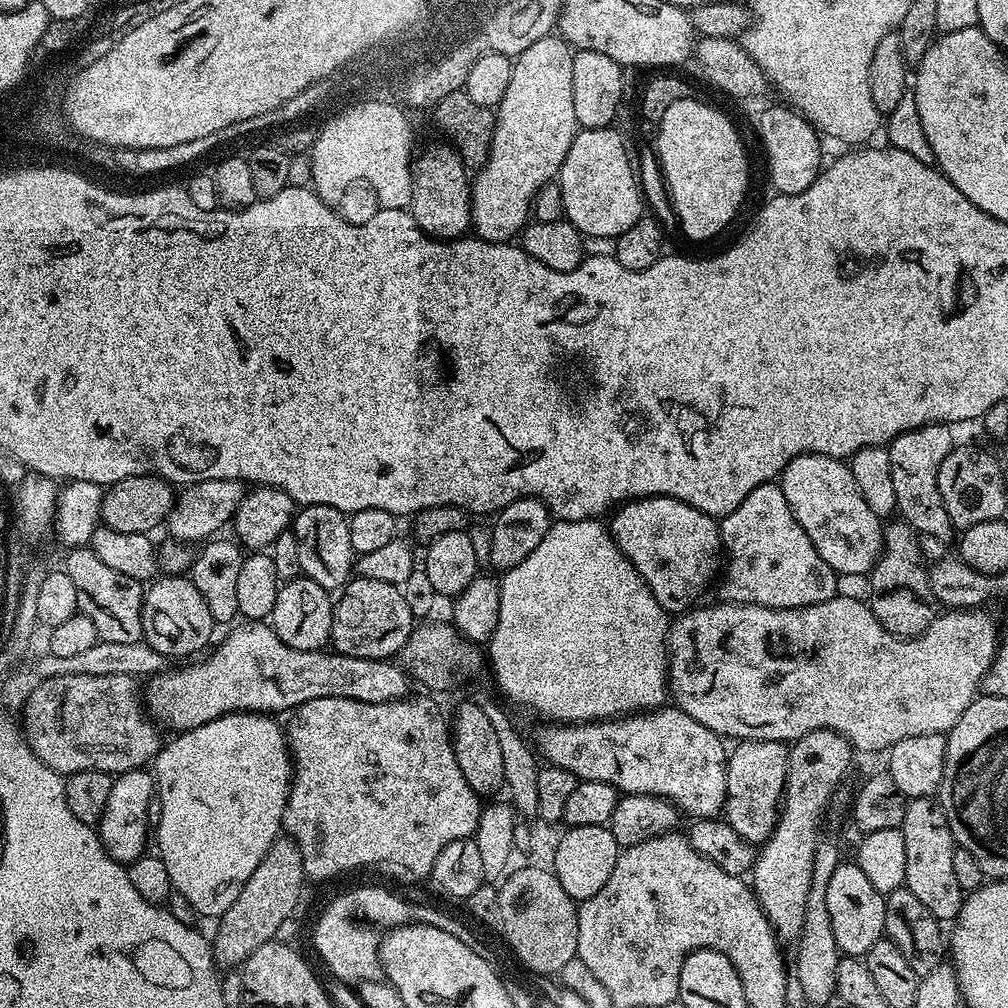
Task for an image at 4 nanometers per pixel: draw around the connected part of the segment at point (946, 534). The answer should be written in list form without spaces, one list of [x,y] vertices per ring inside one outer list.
[[[927,424],[921,428],[910,430],[898,438],[894,438],[892,443],[887,445],[890,454],[890,475],[894,477],[894,498],[896,499],[896,512],[901,516],[903,523],[910,525],[919,534],[931,534],[934,538],[948,542],[954,536],[954,529],[950,522],[950,514],[946,514],[946,506],[942,502],[942,494],[938,490],[938,470],[950,454],[954,446],[952,440],[953,429],[946,424]]]

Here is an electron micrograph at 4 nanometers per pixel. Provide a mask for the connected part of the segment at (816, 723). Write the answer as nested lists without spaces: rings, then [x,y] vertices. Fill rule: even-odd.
[[[837,594],[834,598],[830,598],[826,602],[818,602],[814,606],[802,606],[801,608],[767,608],[766,606],[758,606],[757,604],[729,604],[727,602],[719,602],[720,604],[712,604],[709,608],[700,608],[701,606],[693,607],[691,610],[677,615],[671,621],[668,630],[668,639],[666,641],[668,646],[668,691],[671,699],[674,701],[675,707],[682,709],[686,714],[690,714],[690,718],[694,718],[702,726],[706,726],[711,732],[716,733],[721,738],[729,738],[733,741],[739,742],[741,740],[779,740],[781,742],[791,742],[802,738],[806,734],[810,734],[810,730],[818,730],[819,728],[829,728],[830,731],[836,732],[839,736],[845,736],[849,744],[857,753],[860,752],[880,752],[883,753],[889,748],[893,748],[898,742],[902,742],[902,738],[914,738],[918,734],[947,734],[953,726],[958,722],[958,718],[962,718],[962,714],[966,710],[966,706],[970,706],[973,700],[976,699],[978,693],[981,691],[984,683],[984,676],[990,670],[990,666],[996,657],[996,650],[1000,647],[1000,638],[1002,635],[1001,629],[996,629],[996,620],[990,613],[984,612],[983,607],[974,608],[971,610],[948,610],[943,614],[937,615],[936,619],[932,621],[931,626],[927,628],[921,636],[913,636],[905,638],[902,636],[895,636],[893,632],[888,632],[886,626],[882,626],[882,622],[878,622],[878,618],[874,618],[871,608],[863,599],[855,600],[852,596],[844,596],[844,594]]]

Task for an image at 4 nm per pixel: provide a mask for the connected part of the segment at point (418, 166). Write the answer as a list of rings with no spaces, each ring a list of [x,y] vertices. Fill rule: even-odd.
[[[432,144],[414,160],[410,211],[416,225],[437,240],[455,240],[469,231],[472,223],[470,176],[451,144]]]

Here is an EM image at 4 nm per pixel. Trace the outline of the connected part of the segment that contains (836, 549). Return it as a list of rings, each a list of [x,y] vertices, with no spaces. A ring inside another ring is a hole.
[[[803,452],[784,468],[778,477],[782,494],[790,502],[790,510],[806,530],[814,550],[822,554],[822,562],[841,577],[860,576],[872,571],[884,546],[884,530],[881,517],[866,506],[858,482],[854,482],[851,467],[844,460],[823,456],[817,452]]]

